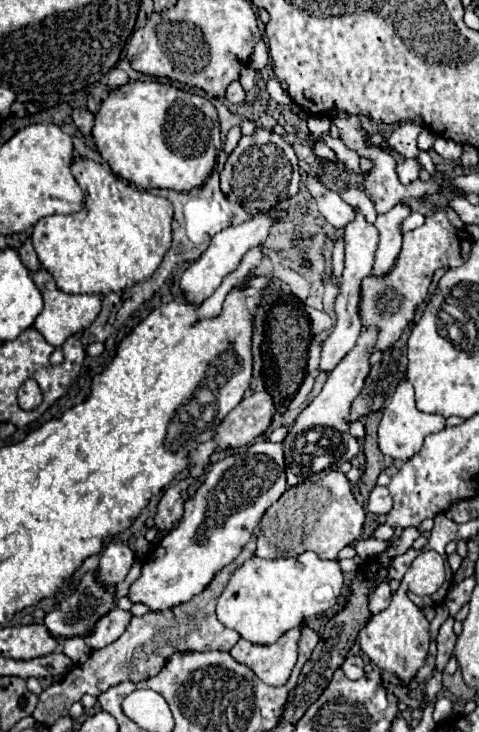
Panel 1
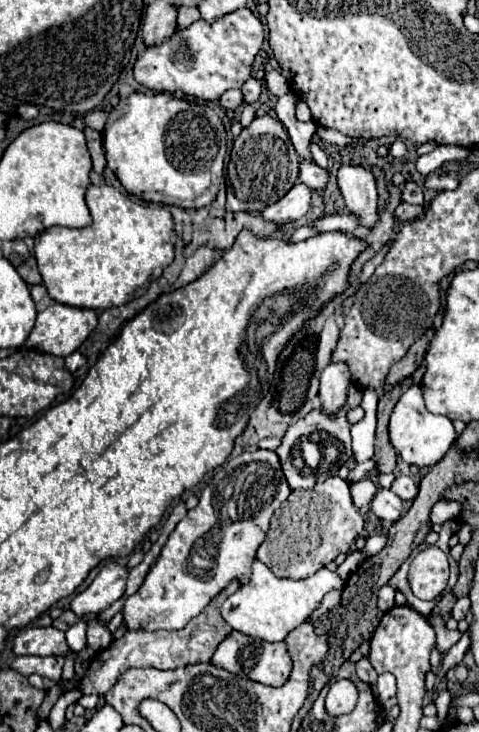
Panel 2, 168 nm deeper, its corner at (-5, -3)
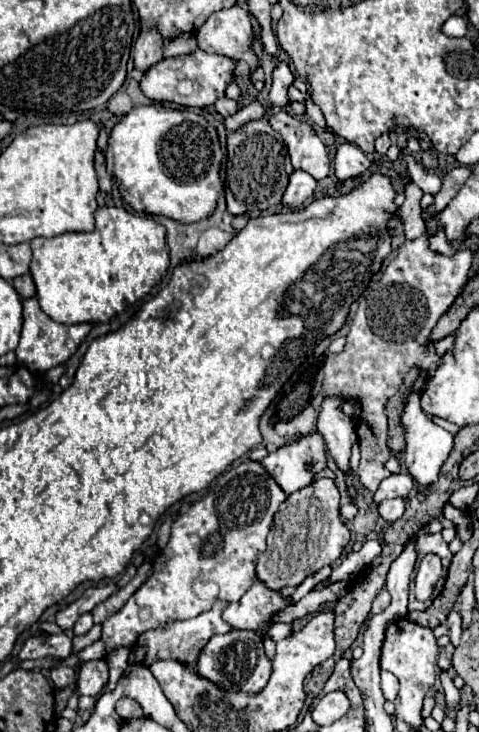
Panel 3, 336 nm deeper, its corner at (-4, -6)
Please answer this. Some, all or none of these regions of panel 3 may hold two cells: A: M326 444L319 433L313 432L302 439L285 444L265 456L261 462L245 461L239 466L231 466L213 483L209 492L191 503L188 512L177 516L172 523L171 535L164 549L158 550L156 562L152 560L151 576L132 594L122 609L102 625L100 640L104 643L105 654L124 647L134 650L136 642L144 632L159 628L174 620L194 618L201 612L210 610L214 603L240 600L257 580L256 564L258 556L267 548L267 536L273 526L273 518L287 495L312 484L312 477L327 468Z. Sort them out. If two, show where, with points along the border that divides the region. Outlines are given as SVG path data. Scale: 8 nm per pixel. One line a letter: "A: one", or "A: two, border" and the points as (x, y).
A: two, border (260, 462), (265, 471), (286, 495)

